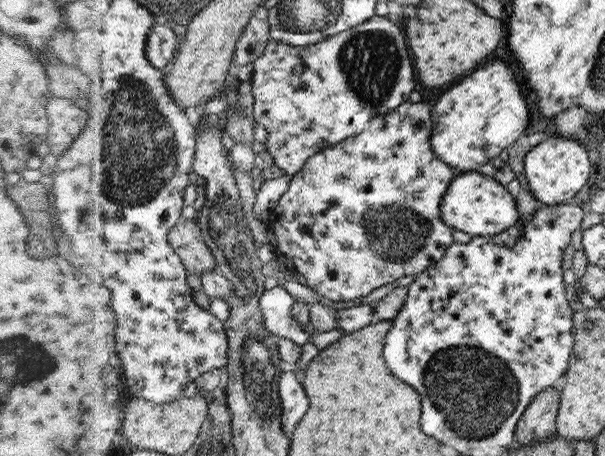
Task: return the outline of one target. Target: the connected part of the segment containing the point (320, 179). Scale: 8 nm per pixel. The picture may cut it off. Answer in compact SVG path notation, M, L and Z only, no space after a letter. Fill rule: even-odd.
M408 101L395 111L370 120L365 131L360 132L358 135L350 136L334 144L326 151L312 156L310 162L306 164L306 168L303 168L302 172L299 172L291 180L287 194L274 208L275 218L277 218L274 226L274 234L277 236L277 253L284 258L289 267L303 274L307 278L310 288L319 295L333 301L353 300L354 298L367 296L376 288L395 283L398 278L425 272L429 267L433 267L435 263L438 263L443 258L443 255L446 254L445 248L449 249L453 244L453 236L451 236L453 230L441 220L440 204L450 182L461 173L435 156L433 145L430 143L433 128L432 107L429 104L423 104L423 101L417 102L417 104Z

